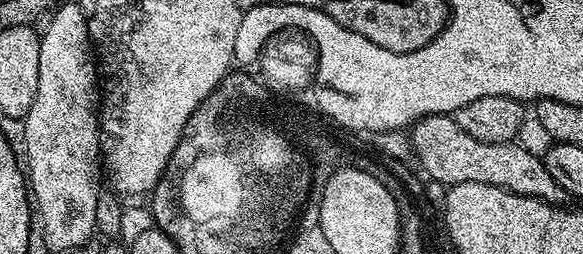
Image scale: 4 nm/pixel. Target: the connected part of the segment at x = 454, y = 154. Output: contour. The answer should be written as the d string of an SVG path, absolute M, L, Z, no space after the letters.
M431 114L418 119L411 127L410 139L415 161L420 161L421 168L434 181L441 182L441 187L490 184L543 202L560 204L565 201L562 184L546 172L543 158L534 156L534 152L526 152L526 148L522 148L517 141L486 144L486 140L474 140L474 136L458 128L455 117L446 114Z

